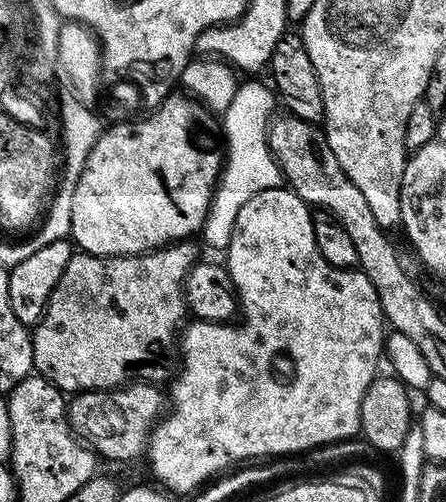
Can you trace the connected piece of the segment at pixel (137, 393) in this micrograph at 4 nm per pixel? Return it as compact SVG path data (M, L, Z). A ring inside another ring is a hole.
M132 382L117 390L85 390L68 402L70 429L75 438L85 442L99 459L130 462L143 457L150 433L158 425L168 406L168 398L153 382Z

